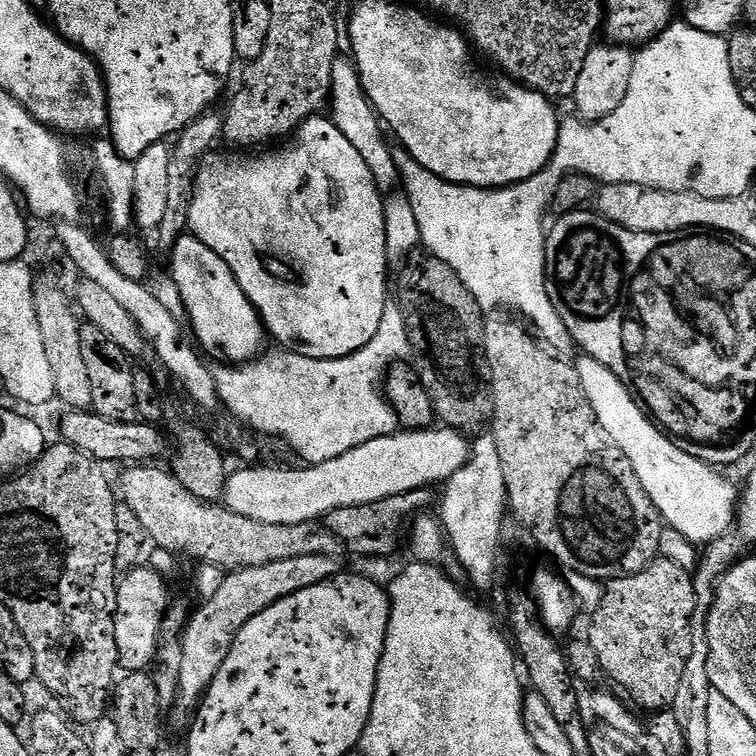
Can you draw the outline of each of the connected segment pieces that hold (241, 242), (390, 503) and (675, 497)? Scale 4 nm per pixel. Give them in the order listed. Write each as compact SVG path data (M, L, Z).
M327 115L311 116L302 122L299 128L292 133L290 139L283 146L273 147L271 150L260 150L257 156L243 156L243 151L228 150L220 152L213 150L204 157L204 163L196 171L196 185L194 198L190 204L190 222L188 223L191 235L198 237L234 274L238 286L250 298L256 308L269 337L277 340L277 345L285 349L294 350L299 356L314 358L315 360L333 360L354 354L362 350L374 338L378 326L382 326L382 310L390 303L388 296L388 267L390 261L386 250L386 222L384 221L384 196L374 182L374 174L370 174L370 166L362 159L362 154L354 150L354 145L338 130L338 126Z
M419 488L413 492L407 492L401 496L391 496L390 498L382 498L378 502L370 502L362 506L342 506L338 510L330 510L330 514L323 517L322 523L324 527L330 530L330 534L334 534L334 538L338 538L341 545L345 549L348 548L356 556L388 556L400 544L400 535L405 535L406 525L417 514L423 513L432 504L433 493L426 488Z
M581 355L575 361L576 373L582 382L582 390L586 390L586 398L606 434L618 442L622 454L630 458L634 466L634 474L638 474L638 482L650 494L650 502L660 511L660 519L664 521L669 529L672 528L680 536L685 536L692 544L707 546L712 540L719 536L724 536L731 532L736 518L738 507L738 488L731 484L724 476L719 476L717 469L713 465L705 464L703 460L694 458L684 451L681 445L669 438L653 421L647 411L638 403L635 395L630 391L629 385L618 379L602 362L592 360L590 357Z

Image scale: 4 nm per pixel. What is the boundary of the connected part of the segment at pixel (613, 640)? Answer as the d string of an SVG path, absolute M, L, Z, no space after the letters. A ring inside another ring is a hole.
M654 559L634 574L607 581L603 585L600 605L592 616L592 629L586 633L594 654L598 654L601 673L609 676L617 684L615 687L637 709L645 708L648 714L671 709L678 685L682 682L682 670L686 670L686 662L692 653L692 621L696 619L696 581L693 573L687 572L676 560L664 559Z

